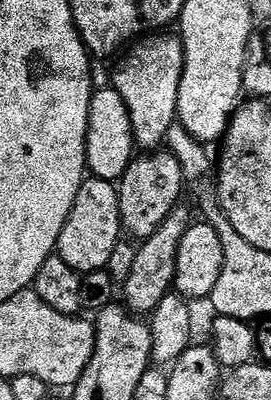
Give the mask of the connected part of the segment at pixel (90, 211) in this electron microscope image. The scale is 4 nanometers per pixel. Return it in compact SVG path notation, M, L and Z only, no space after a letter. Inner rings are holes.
M90 176L79 187L79 195L75 195L75 207L59 235L55 253L77 273L84 275L105 269L111 253L123 241L117 191L114 182Z

